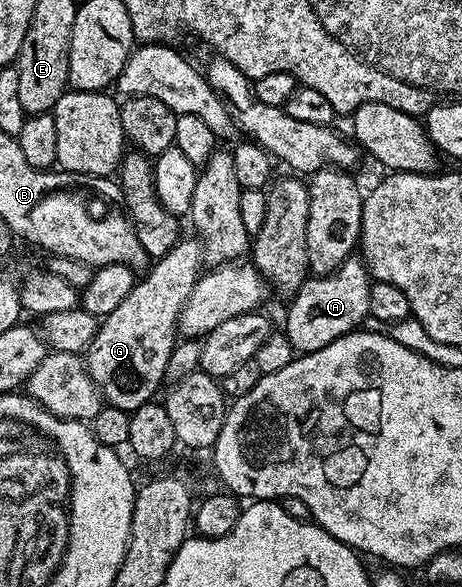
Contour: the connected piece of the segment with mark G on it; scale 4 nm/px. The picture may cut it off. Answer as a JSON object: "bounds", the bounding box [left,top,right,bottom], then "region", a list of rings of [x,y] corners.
{"bounds":[83,236,202,412],"region":[[[193,236],[182,237],[181,241],[175,244],[175,248],[167,252],[167,256],[156,259],[144,271],[145,279],[142,282],[141,279],[134,281],[133,290],[127,296],[127,300],[123,300],[123,304],[119,304],[115,312],[100,319],[91,344],[83,351],[83,361],[91,380],[95,380],[95,384],[101,390],[102,399],[108,405],[132,412],[135,408],[154,401],[156,394],[153,393],[157,389],[158,391],[162,389],[161,381],[166,381],[167,364],[171,360],[171,352],[179,338],[177,321],[181,315],[181,309],[187,296],[191,296],[195,288],[202,266],[200,241]]]}

